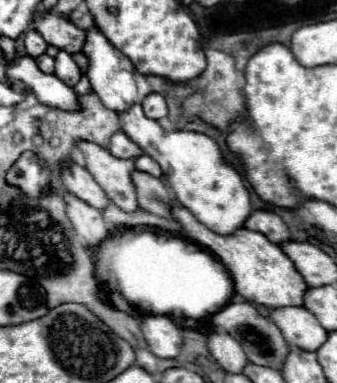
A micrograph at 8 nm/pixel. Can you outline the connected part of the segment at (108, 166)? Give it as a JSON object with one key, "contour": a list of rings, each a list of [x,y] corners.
{"contour":[[[78,140],[76,148],[84,154],[86,170],[106,192],[106,196],[126,212],[136,210],[138,202],[134,194],[134,184],[130,180],[130,170],[134,170],[134,160],[120,160],[112,156],[106,148],[86,140]]]}

